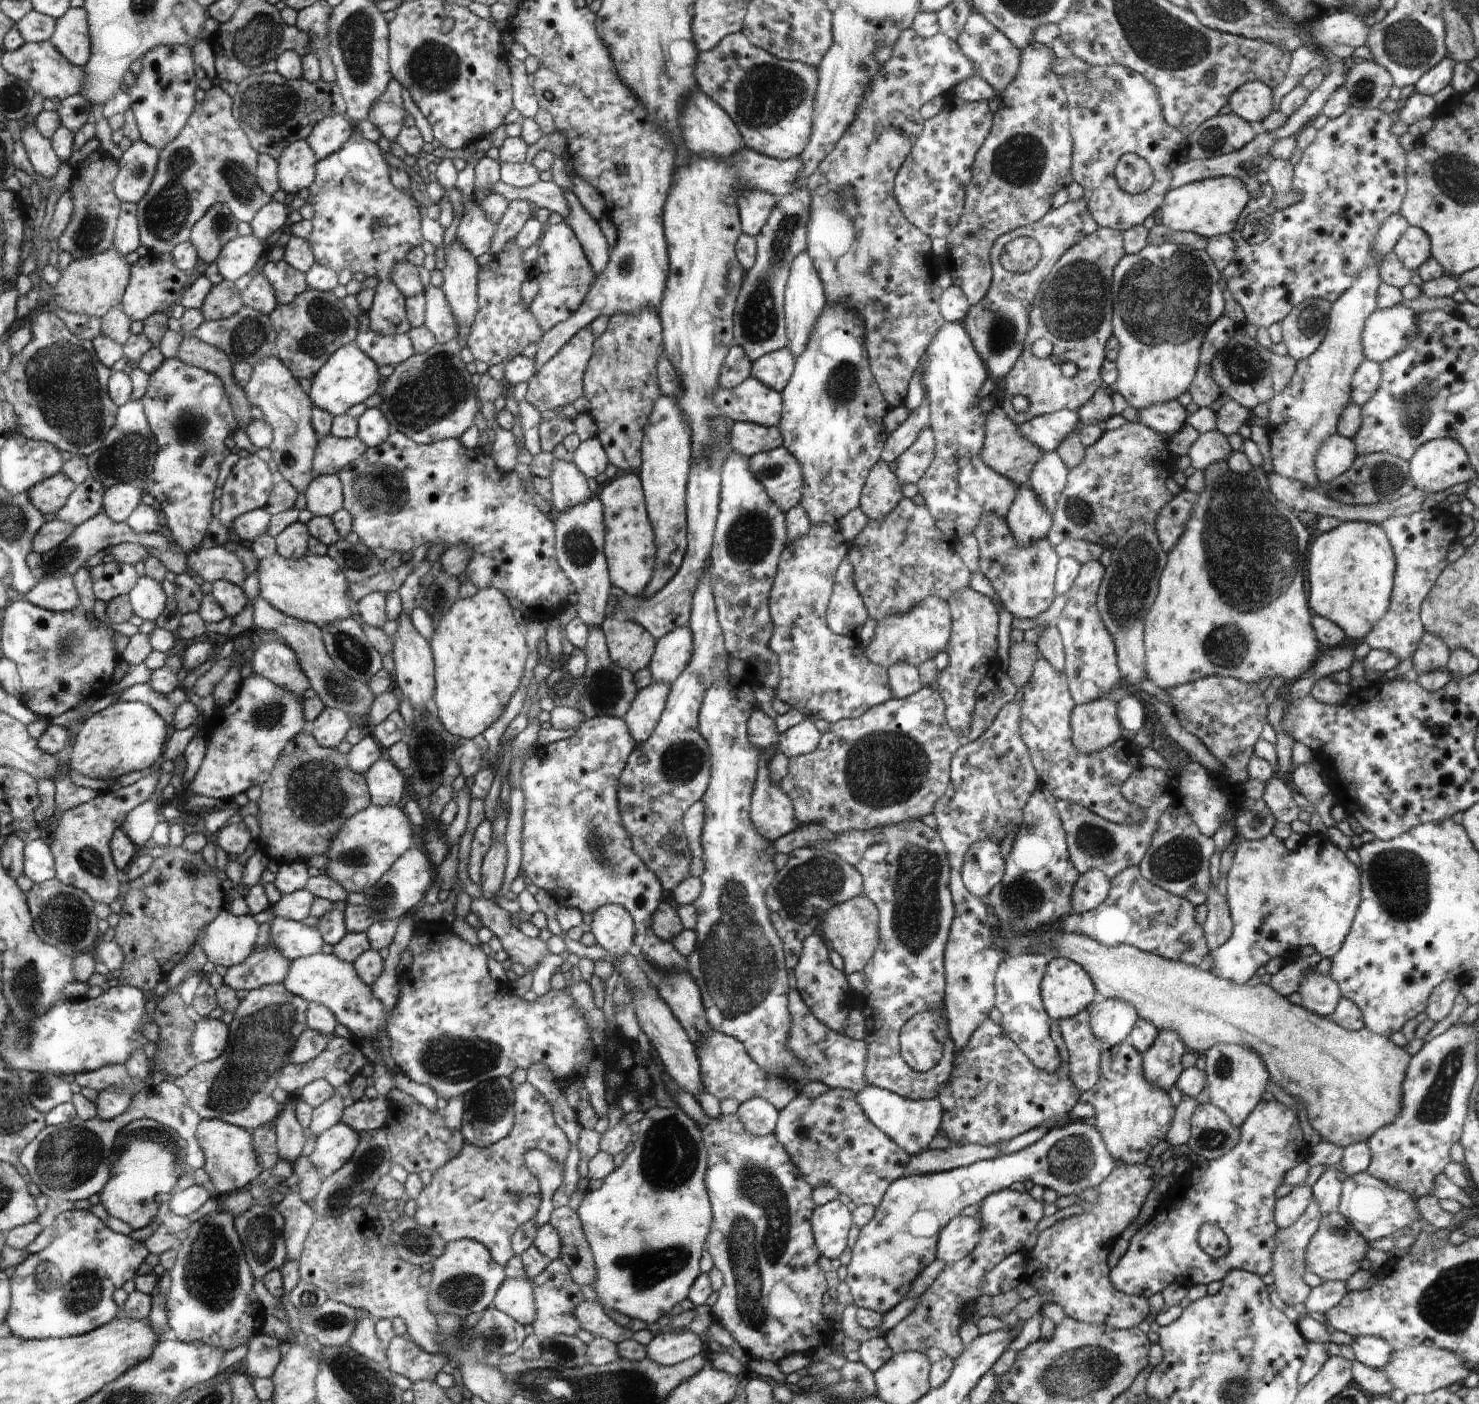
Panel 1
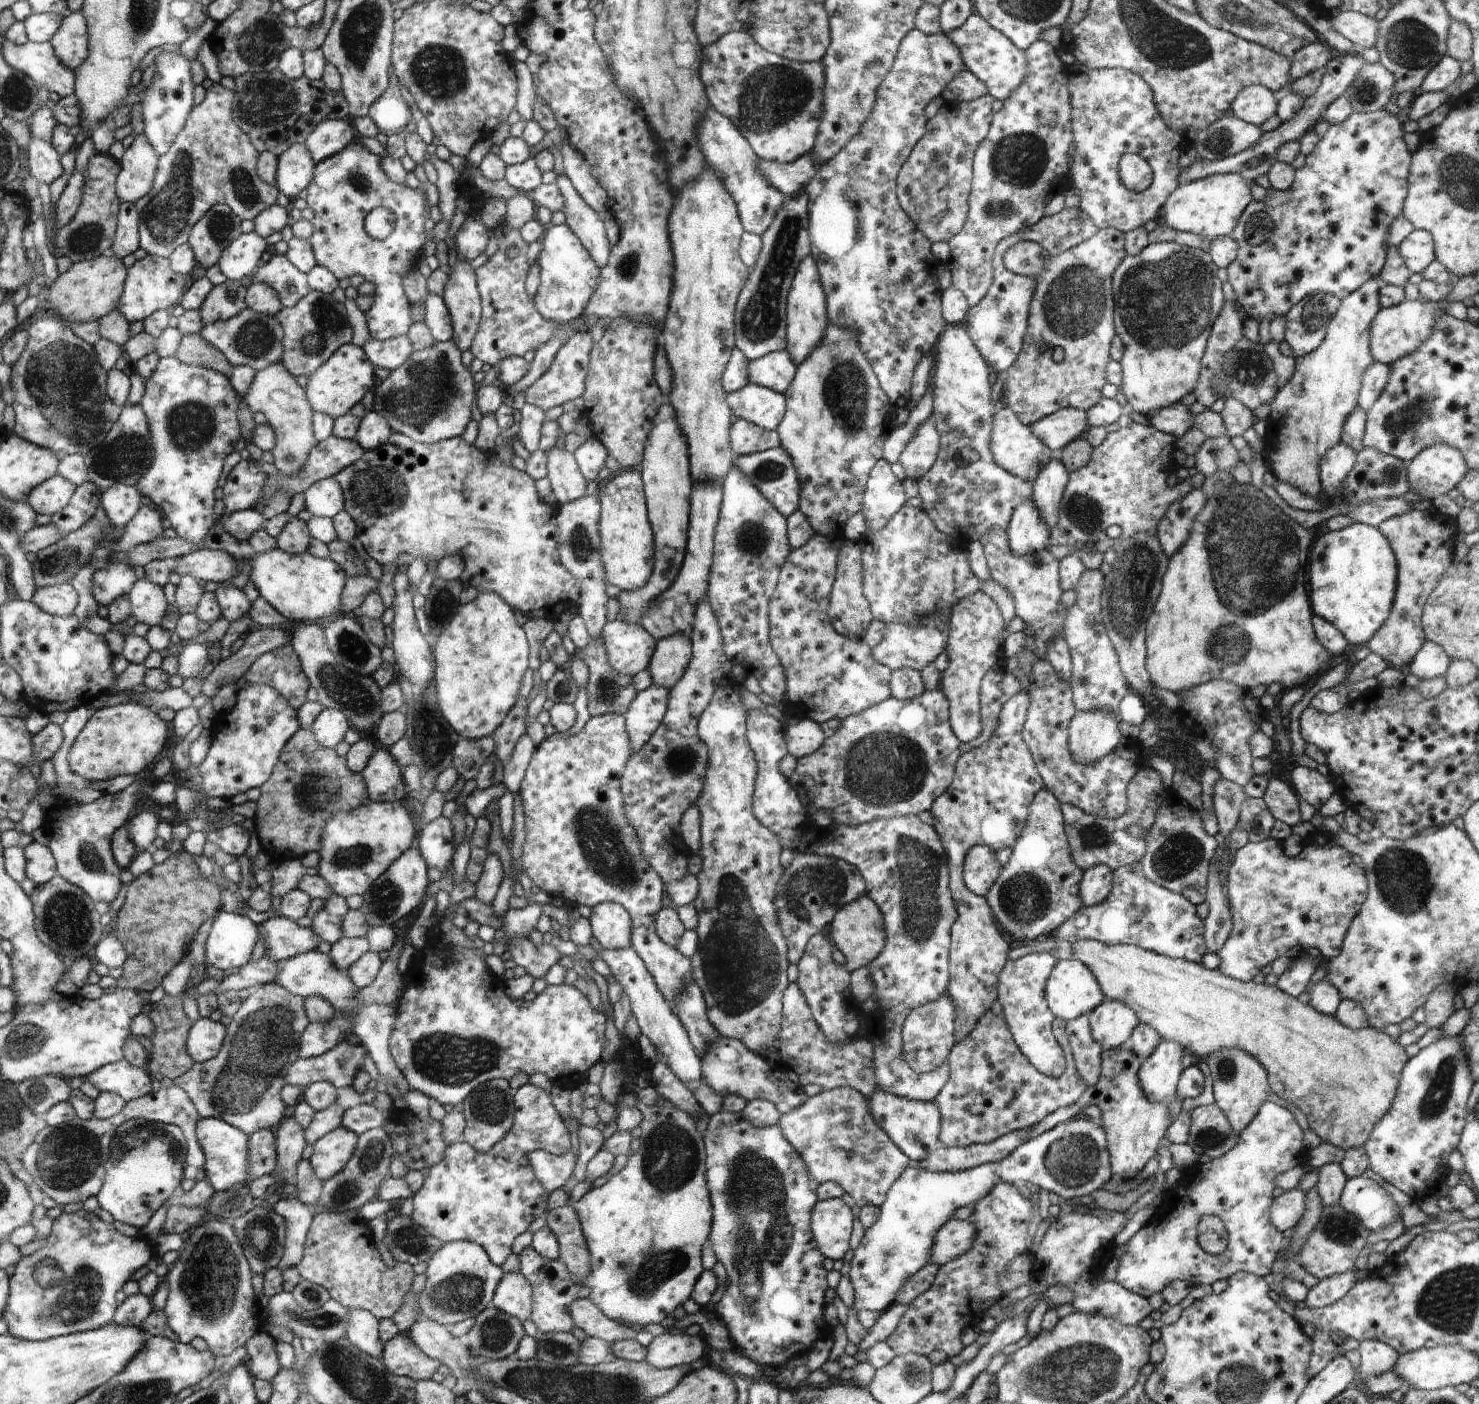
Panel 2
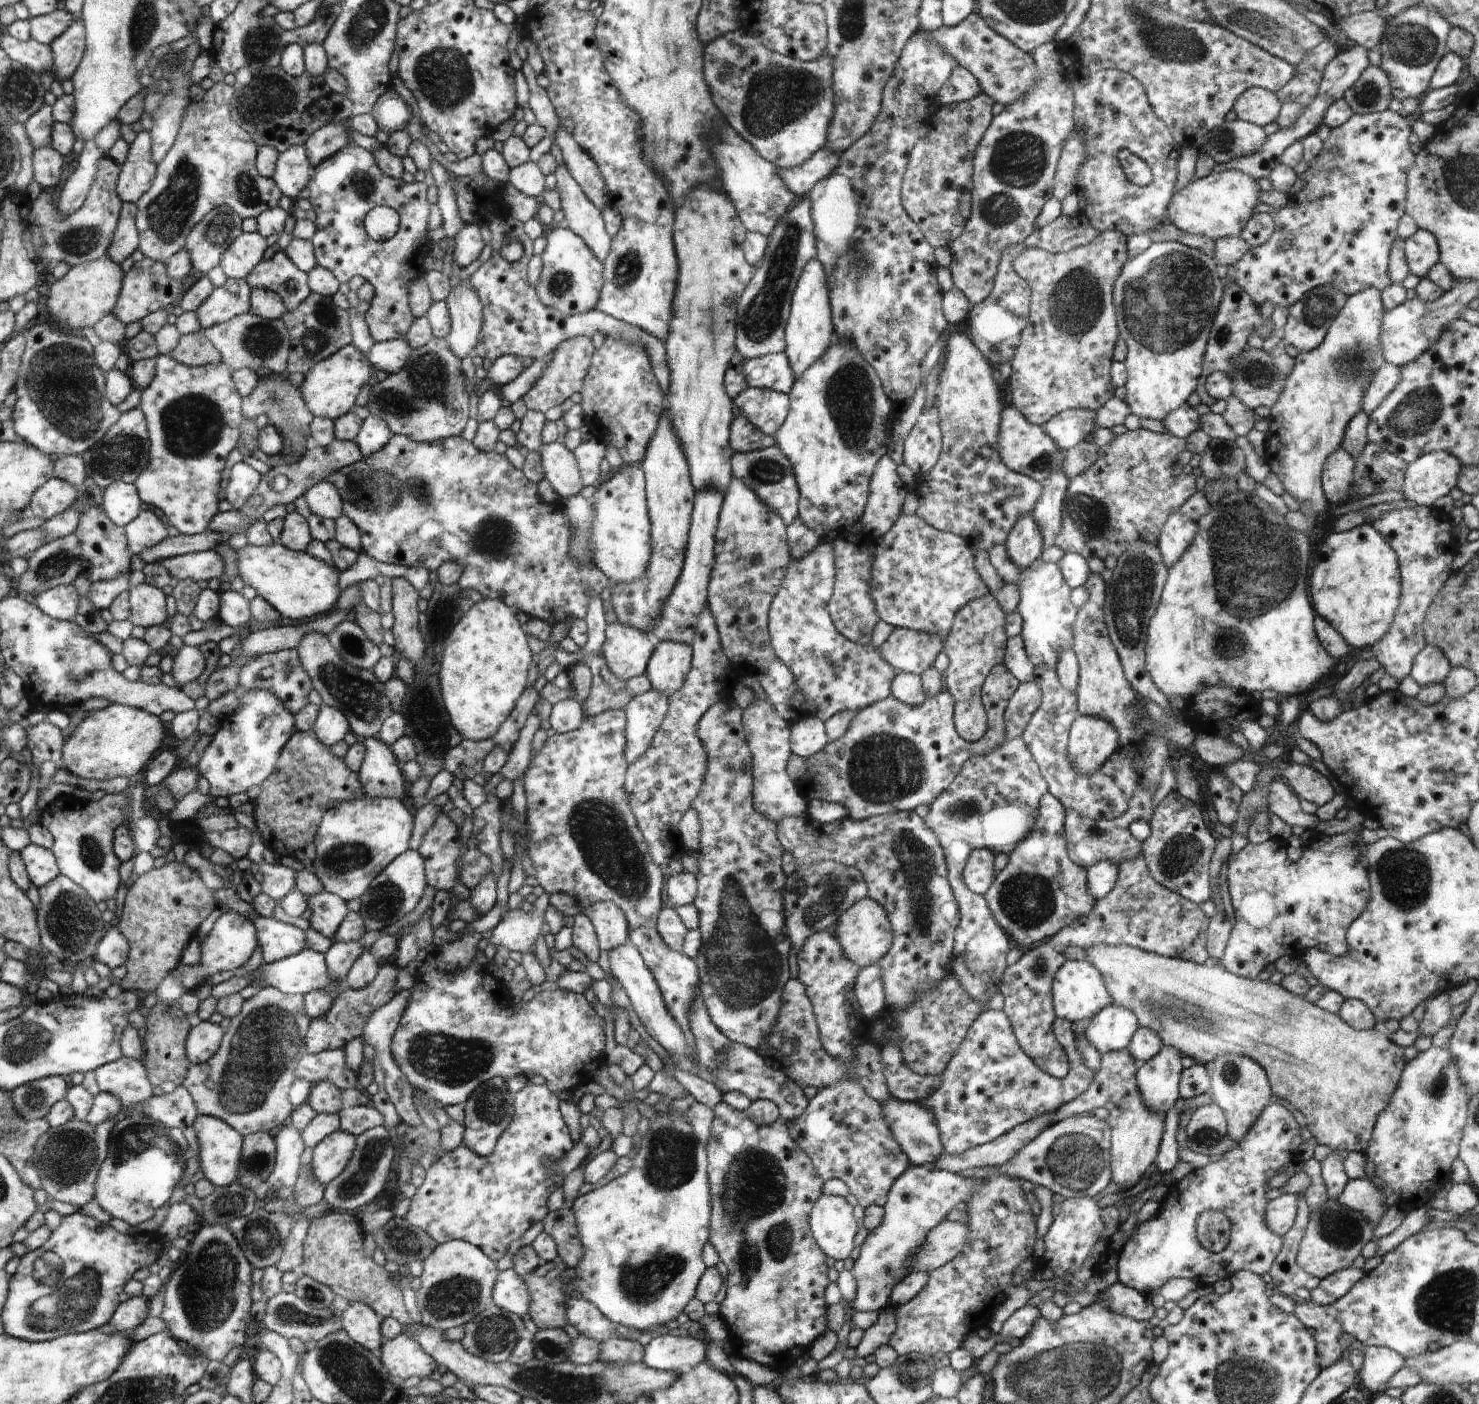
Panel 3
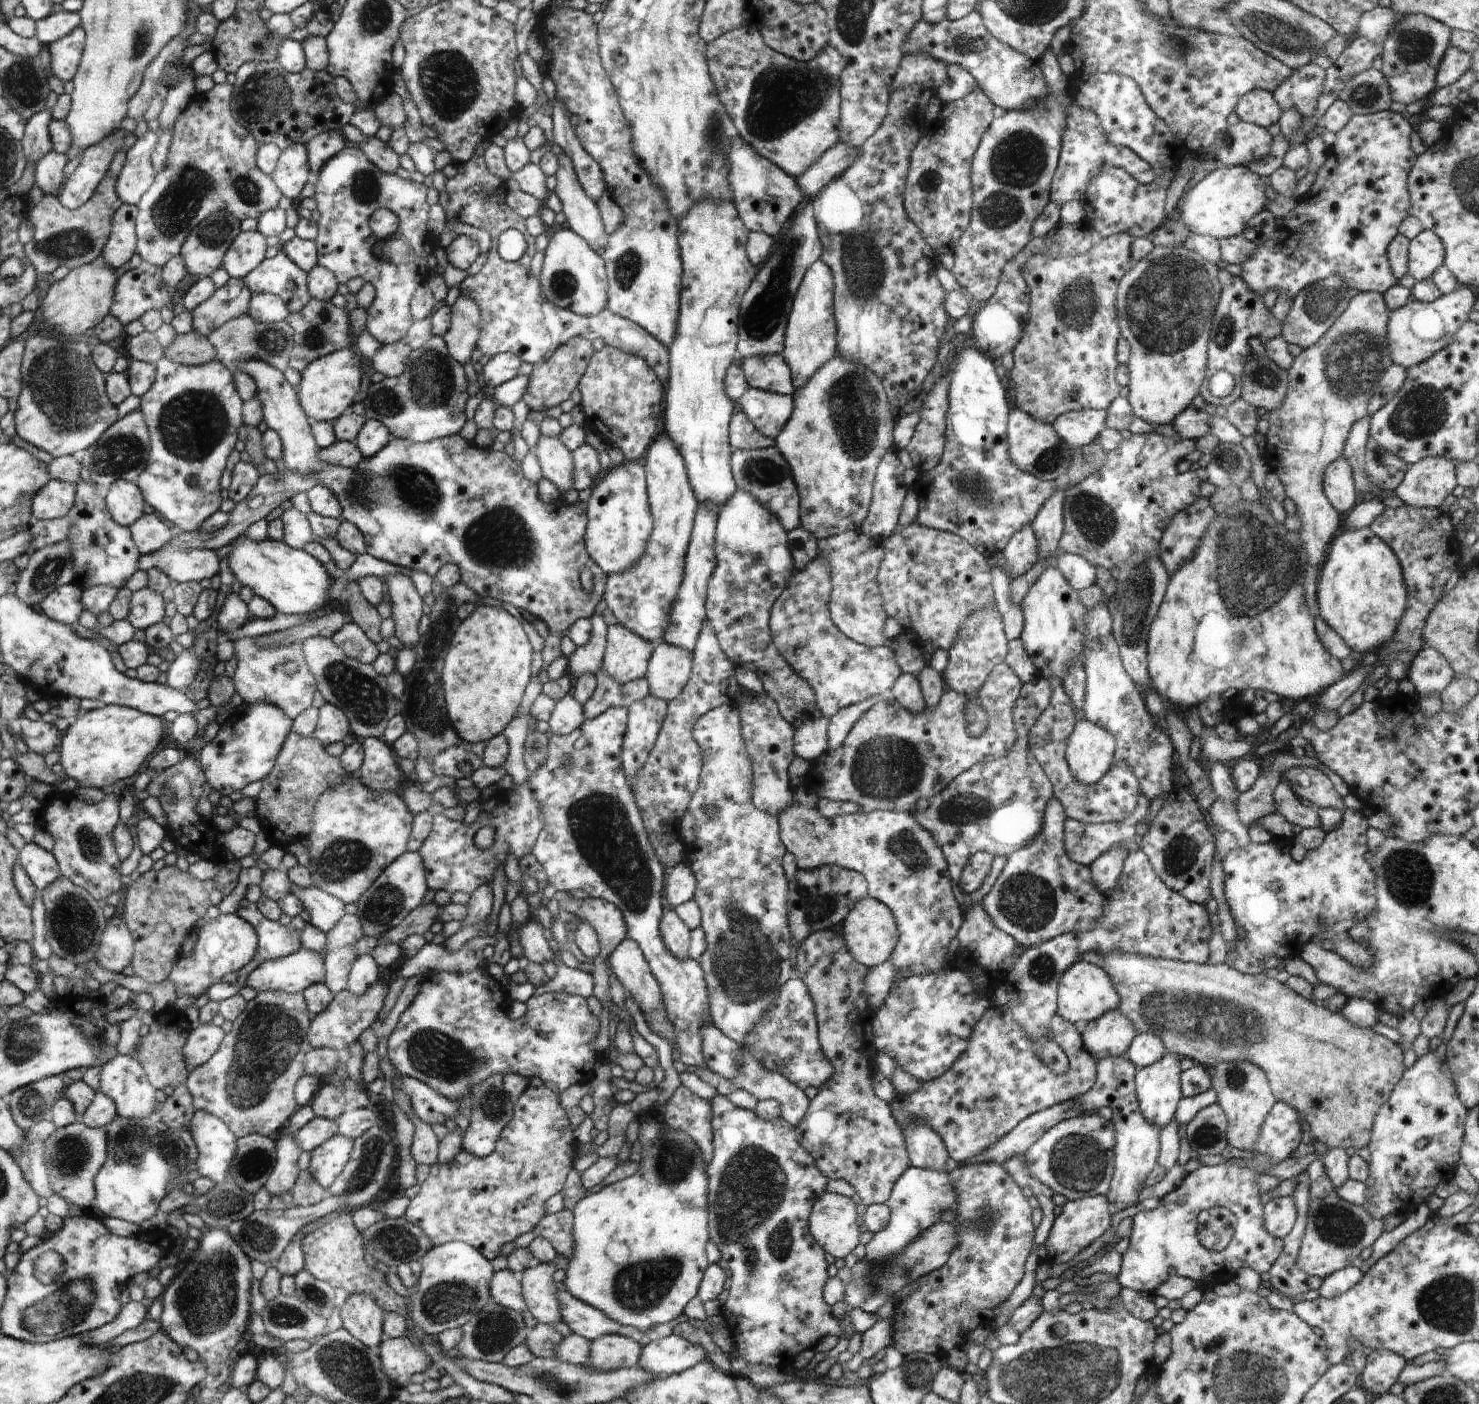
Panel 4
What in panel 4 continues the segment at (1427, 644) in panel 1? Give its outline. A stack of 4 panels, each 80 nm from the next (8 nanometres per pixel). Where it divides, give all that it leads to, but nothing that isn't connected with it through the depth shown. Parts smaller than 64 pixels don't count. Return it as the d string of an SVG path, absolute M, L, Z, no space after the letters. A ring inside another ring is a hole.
M1424 646L1413 658L1407 679L1416 688L1416 696L1442 693L1455 675L1448 660L1434 648Z

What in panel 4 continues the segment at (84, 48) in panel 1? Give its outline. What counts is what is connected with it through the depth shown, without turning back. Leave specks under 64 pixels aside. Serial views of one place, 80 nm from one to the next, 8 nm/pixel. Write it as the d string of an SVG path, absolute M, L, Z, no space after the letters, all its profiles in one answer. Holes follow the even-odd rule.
M81 26L72 30L71 35L56 40L50 45L52 56L52 75L64 82L75 79L86 47L86 30Z

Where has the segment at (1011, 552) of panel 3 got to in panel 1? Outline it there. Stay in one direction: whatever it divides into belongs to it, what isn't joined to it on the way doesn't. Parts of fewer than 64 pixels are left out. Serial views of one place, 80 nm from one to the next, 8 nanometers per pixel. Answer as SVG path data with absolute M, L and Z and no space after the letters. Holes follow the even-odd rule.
M1026 484L1016 488L1014 502L1005 517L1020 546L1045 538L1053 524L1053 515L1042 506L1034 490Z

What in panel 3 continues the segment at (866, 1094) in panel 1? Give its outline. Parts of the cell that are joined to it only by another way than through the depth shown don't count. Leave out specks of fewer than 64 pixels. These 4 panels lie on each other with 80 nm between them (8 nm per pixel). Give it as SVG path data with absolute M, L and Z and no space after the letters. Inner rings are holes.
M896 1098L882 1103L882 1106L896 1142L898 1142L912 1165L932 1166L943 1155L943 1144L939 1137L940 1131L935 1123L932 1111L921 1107L916 1102L904 1102Z

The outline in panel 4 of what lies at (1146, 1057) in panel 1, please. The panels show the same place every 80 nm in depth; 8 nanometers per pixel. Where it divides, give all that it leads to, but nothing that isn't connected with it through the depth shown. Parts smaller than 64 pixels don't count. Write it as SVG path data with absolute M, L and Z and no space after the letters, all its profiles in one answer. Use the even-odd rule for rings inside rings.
M1166 1052L1150 1066L1135 1072L1135 1092L1146 1120L1157 1126L1166 1126L1174 1119L1181 1094L1181 1058Z

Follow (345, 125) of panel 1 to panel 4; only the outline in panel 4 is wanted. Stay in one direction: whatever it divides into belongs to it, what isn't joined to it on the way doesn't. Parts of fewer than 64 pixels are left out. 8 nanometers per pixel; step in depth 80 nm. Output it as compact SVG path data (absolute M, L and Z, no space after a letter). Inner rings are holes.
M326 130L326 132L320 132L320 135L317 135L315 139L309 142L306 146L314 177L318 175L320 168L328 160L336 156L338 152L341 152L348 143L342 130Z

